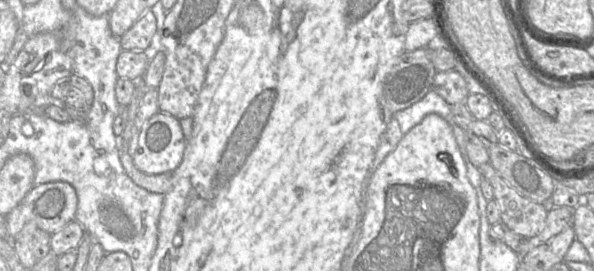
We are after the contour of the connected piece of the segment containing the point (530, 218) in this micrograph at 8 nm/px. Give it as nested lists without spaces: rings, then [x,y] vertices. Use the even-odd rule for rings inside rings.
[[[490,162],[481,165],[479,170],[493,187],[501,223],[523,237],[536,237],[544,228],[549,205],[535,203],[519,194]]]

